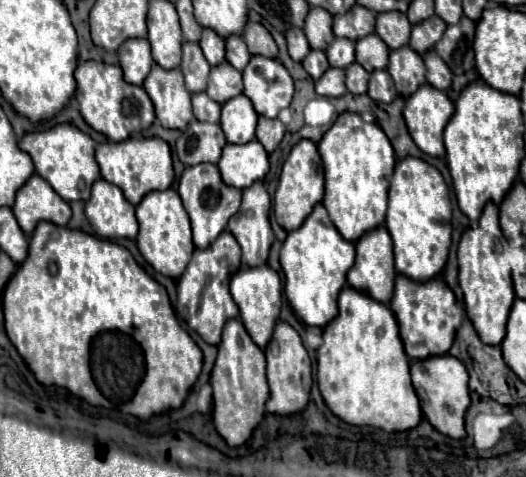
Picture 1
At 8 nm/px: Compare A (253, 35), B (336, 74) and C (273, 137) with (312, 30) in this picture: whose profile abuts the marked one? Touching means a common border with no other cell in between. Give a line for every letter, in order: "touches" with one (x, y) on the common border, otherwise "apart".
A: apart
B: apart
C: apart

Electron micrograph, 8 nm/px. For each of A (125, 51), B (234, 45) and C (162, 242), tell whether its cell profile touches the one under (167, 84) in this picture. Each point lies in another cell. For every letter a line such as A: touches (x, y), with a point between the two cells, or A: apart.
A: touches (147, 74)
B: apart
C: apart

